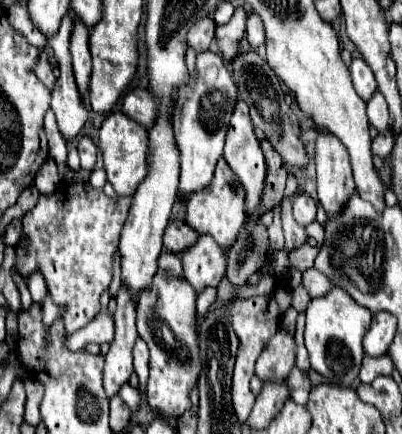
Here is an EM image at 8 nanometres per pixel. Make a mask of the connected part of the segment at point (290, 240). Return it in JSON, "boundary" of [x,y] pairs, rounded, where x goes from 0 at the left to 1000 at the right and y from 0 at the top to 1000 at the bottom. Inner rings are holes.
{"boundary":[[[724,456],[704,461],[699,475],[699,507],[704,507],[704,539],[709,539],[709,576],[724,581],[744,567],[754,567],[769,548],[764,530],[754,521],[744,521],[724,493]]]}

